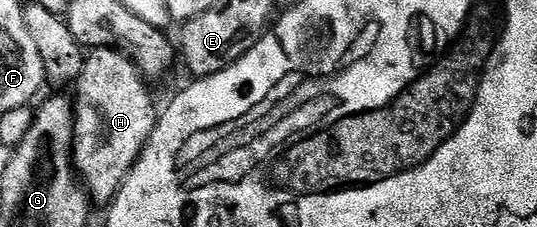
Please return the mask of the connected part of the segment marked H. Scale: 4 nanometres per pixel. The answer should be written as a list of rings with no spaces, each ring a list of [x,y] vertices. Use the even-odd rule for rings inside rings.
[[[114,47],[95,49],[83,60],[72,93],[74,103],[74,171],[95,206],[109,206],[142,154],[158,122],[159,110],[146,90],[138,66]]]

